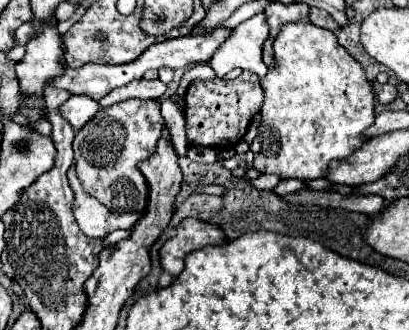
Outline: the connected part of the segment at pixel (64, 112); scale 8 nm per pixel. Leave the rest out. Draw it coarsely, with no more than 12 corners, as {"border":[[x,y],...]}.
{"border":[[71,95],[59,113],[73,129],[81,129],[99,103],[85,95]]}

